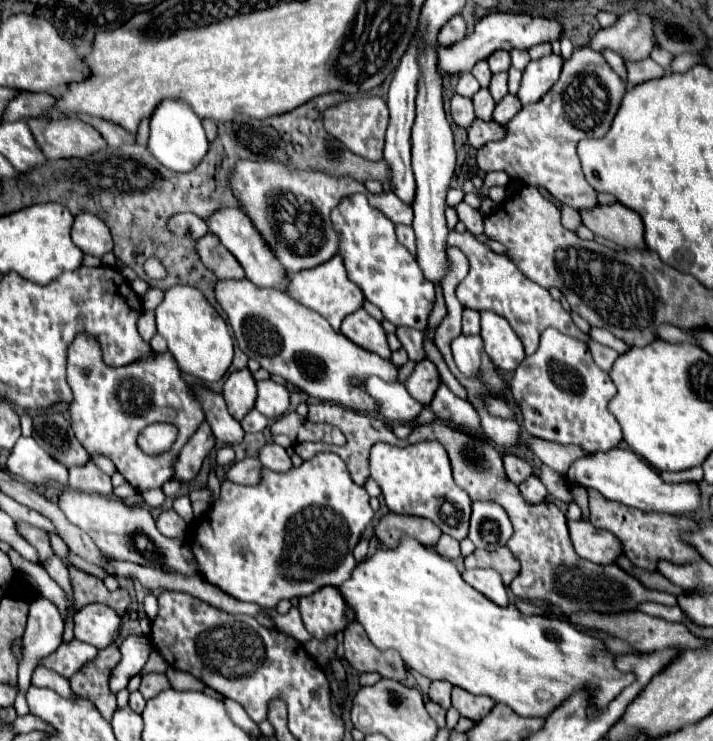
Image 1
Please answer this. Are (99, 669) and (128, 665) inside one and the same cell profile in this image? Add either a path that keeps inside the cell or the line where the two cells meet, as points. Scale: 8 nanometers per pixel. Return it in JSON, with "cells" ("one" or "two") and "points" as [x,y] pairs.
{"cells":"two","points":[[116,695],[110,691],[108,681],[110,673],[112,673],[113,668],[116,667],[121,659],[119,647]]}

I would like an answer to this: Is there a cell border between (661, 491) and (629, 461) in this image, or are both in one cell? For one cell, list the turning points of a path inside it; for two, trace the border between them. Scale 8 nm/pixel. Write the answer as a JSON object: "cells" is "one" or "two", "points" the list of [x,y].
{"cells":"one","points":[[636,476]]}

